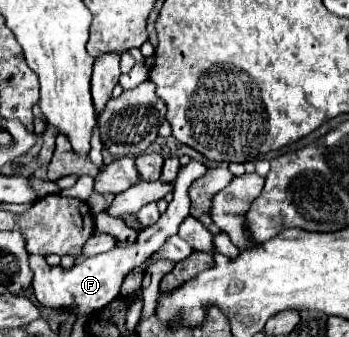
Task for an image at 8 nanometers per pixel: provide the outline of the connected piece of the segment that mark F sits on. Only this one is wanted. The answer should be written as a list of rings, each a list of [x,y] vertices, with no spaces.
[[[191,160],[187,166],[183,166],[179,170],[177,180],[175,180],[177,186],[173,192],[173,202],[169,204],[167,212],[161,214],[161,218],[155,224],[141,230],[135,244],[131,244],[131,246],[113,248],[113,250],[109,250],[105,254],[97,254],[93,258],[79,258],[75,262],[75,266],[69,270],[63,270],[61,266],[49,266],[45,256],[29,256],[29,266],[33,270],[33,284],[31,286],[33,286],[33,292],[35,292],[35,298],[39,300],[39,304],[45,308],[53,308],[57,312],[59,310],[73,312],[75,316],[87,316],[87,314],[97,312],[103,306],[111,304],[117,298],[117,294],[121,292],[121,284],[123,284],[125,276],[135,266],[141,266],[145,260],[149,260],[165,244],[167,238],[177,234],[181,222],[189,216],[191,202],[187,198],[187,190],[191,186],[191,182],[205,172],[207,172],[207,168],[197,160]]]

